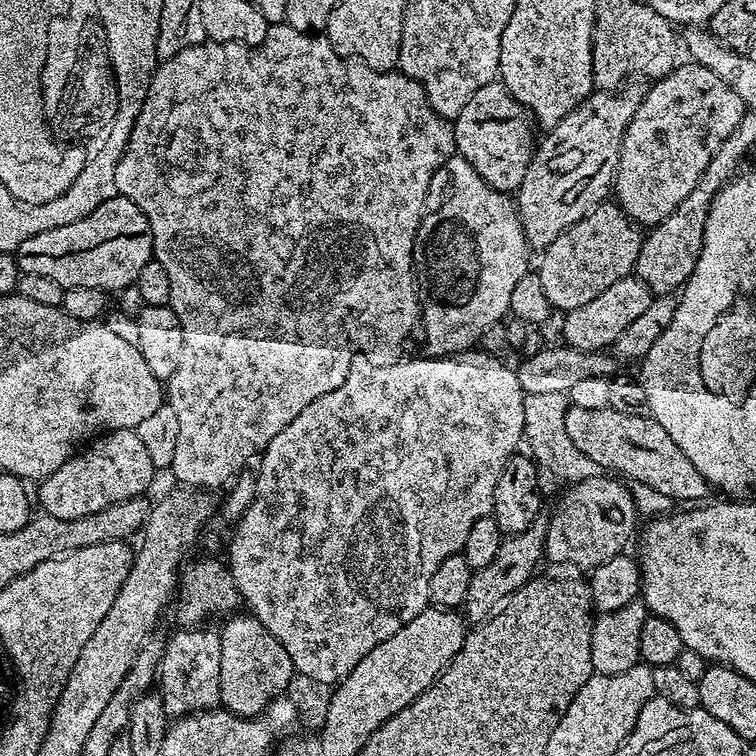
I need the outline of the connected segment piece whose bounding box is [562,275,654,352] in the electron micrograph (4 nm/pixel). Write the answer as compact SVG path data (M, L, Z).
M635 275L622 278L614 282L614 286L602 290L598 298L593 298L591 302L586 302L586 306L578 306L578 310L570 310L563 313L564 320L564 340L563 343L574 350L583 352L602 352L611 349L613 342L634 322L641 314L646 314L646 310L653 302L653 295L649 292Z

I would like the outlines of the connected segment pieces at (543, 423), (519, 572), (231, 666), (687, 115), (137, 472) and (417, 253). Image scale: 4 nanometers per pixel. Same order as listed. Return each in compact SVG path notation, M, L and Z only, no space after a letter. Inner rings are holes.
M565 392L532 394L523 400L523 443L527 453L537 463L539 469L548 470L552 475L566 484L598 477L602 469L591 462L586 454L578 451L566 436L565 418L570 407L570 400ZM528 446L528 448L527 448Z
M541 514L530 526L518 536L501 539L498 554L486 566L475 569L470 578L470 590L466 590L462 615L469 625L484 624L494 614L502 614L502 606L523 584L537 575L536 563L544 560L544 542L548 529L548 516Z
M236 614L219 629L222 646L221 705L232 715L253 718L267 710L273 700L281 699L294 677L290 654L251 614Z
M694 62L687 63L681 63L669 76L663 76L649 87L652 89L636 105L636 113L620 147L614 200L620 211L636 226L651 226L670 218L678 202L682 202L682 198L694 190L698 178L702 178L702 170L710 166L710 158L718 154L718 146L722 146L722 142L734 134L746 116L744 103L718 77Z
M127 428L105 432L99 438L93 439L90 446L77 451L65 464L58 466L54 474L39 481L38 504L39 507L40 504L44 507L41 508L43 515L59 520L78 520L106 510L111 504L144 496L152 484L152 475L152 463L135 430Z
M463 162L457 163L458 166L452 170L452 193L444 200L444 205L437 212L429 211L423 217L416 231L414 238L414 250L412 251L412 274L416 281L416 298L420 301L420 319L418 321L419 331L424 331L424 348L429 357L438 356L458 356L462 352L467 352L473 346L479 345L480 336L488 329L489 324L497 323L500 315L505 315L510 306L510 290L512 284L518 282L518 278L524 275L526 265L524 259L530 255L530 249L527 243L522 242L522 233L520 231L520 221L514 218L514 204L511 199L503 192L492 192L481 185L478 174L473 167Z

